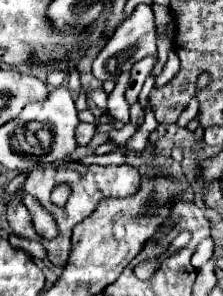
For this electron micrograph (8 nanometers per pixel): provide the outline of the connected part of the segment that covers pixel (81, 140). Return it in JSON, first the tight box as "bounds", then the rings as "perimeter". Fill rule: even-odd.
{"bounds":[76,122,96,146],"perimeter":[[[80,122],[80,126],[76,126],[76,142],[78,142],[78,146],[88,146],[90,138],[94,136],[94,132],[96,132],[94,124]]]}

